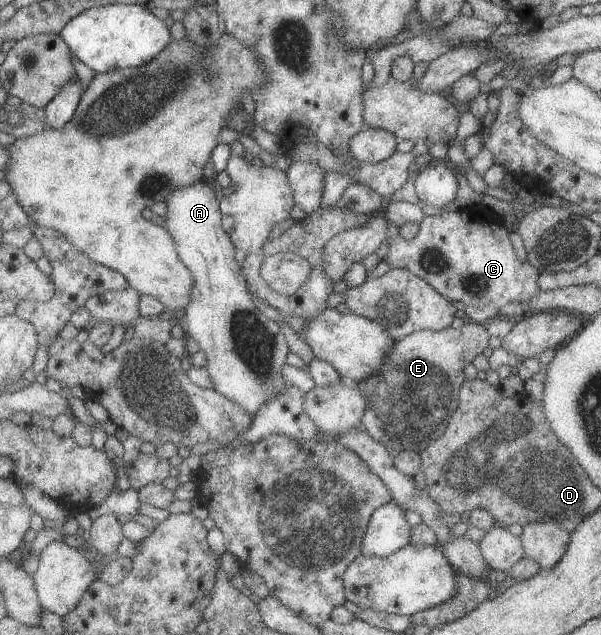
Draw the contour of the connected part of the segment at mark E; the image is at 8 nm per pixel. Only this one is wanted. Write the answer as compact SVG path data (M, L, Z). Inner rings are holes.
M466 321L460 329L454 329L452 326L439 331L422 329L403 339L395 340L393 348L385 356L385 364L381 370L357 383L363 390L369 406L361 420L366 432L369 432L374 440L385 445L393 455L400 451L420 452L423 448L428 448L442 436L452 413L458 408L459 390L465 381L464 368L472 363L476 356L489 352L490 337L485 325Z

